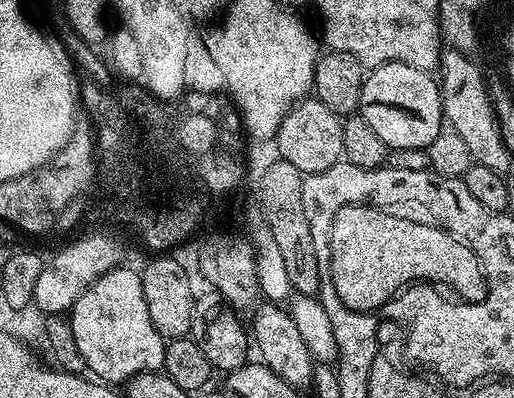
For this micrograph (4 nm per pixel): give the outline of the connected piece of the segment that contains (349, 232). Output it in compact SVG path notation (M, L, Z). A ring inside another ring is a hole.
M368 205L339 209L330 227L333 227L329 231L331 289L347 309L380 312L396 291L416 279L422 279L425 285L450 287L445 289L458 291L461 294L458 296L470 303L485 297L485 272L481 270L477 254L448 231L407 221Z

